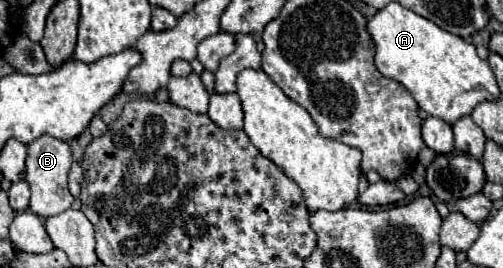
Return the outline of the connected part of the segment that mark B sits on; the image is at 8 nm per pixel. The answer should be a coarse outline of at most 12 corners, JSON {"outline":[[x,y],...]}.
{"outline":[[41,136],[27,146],[29,208],[65,212],[69,144]]}

